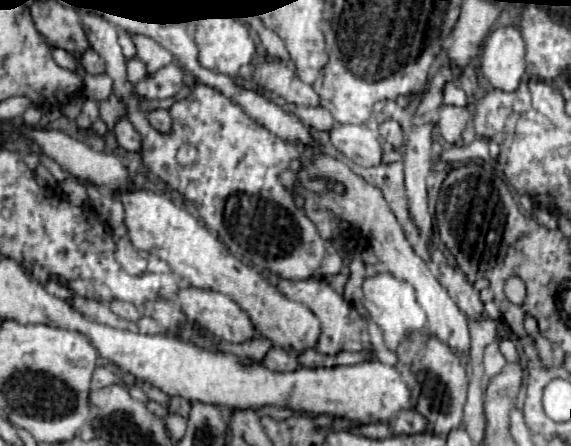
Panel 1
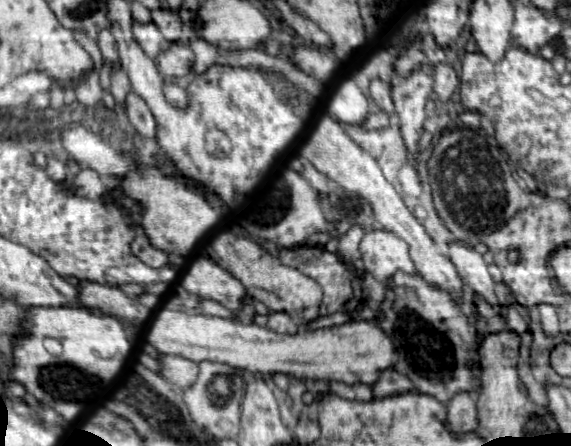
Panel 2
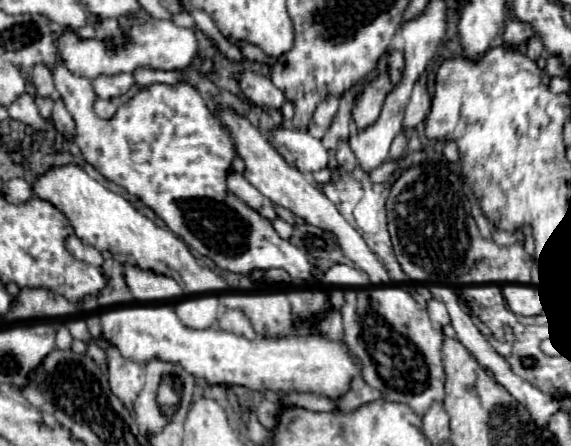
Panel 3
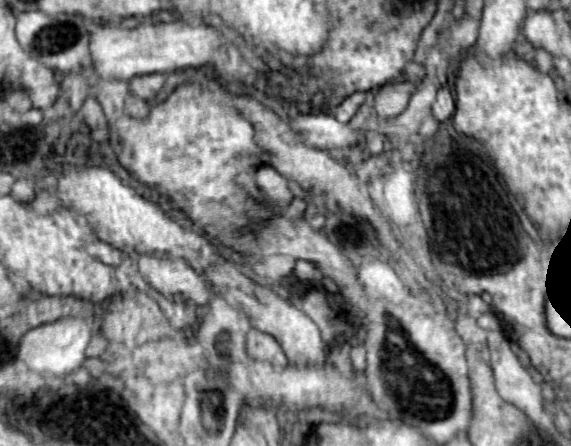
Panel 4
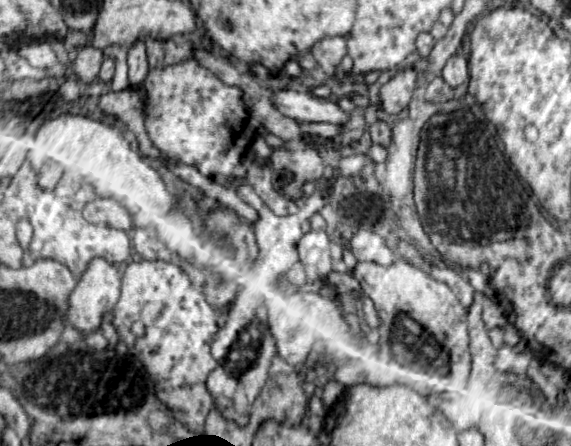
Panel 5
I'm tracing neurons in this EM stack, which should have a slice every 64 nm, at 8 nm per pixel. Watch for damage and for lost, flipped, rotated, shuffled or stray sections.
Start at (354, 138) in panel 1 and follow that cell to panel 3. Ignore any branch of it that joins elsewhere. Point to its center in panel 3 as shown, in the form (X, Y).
(300, 151)

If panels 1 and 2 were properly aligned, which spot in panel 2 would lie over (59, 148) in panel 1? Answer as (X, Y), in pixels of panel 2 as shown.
(75, 139)

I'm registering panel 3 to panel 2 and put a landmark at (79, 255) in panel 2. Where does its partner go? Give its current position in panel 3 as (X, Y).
(29, 262)

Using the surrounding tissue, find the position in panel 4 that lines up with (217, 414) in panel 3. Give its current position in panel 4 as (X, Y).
(259, 438)

